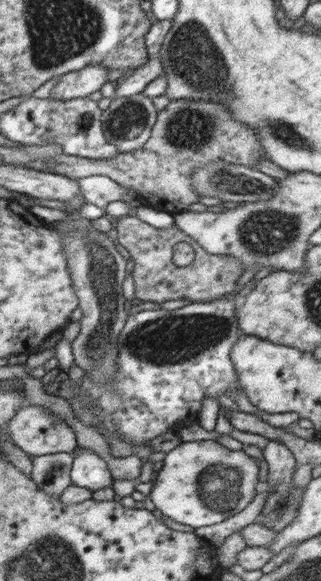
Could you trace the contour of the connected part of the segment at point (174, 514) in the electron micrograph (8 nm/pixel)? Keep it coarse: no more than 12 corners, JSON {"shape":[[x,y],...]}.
{"shape":[[210,440],[165,453],[149,498],[193,530],[240,512],[258,465]]}

